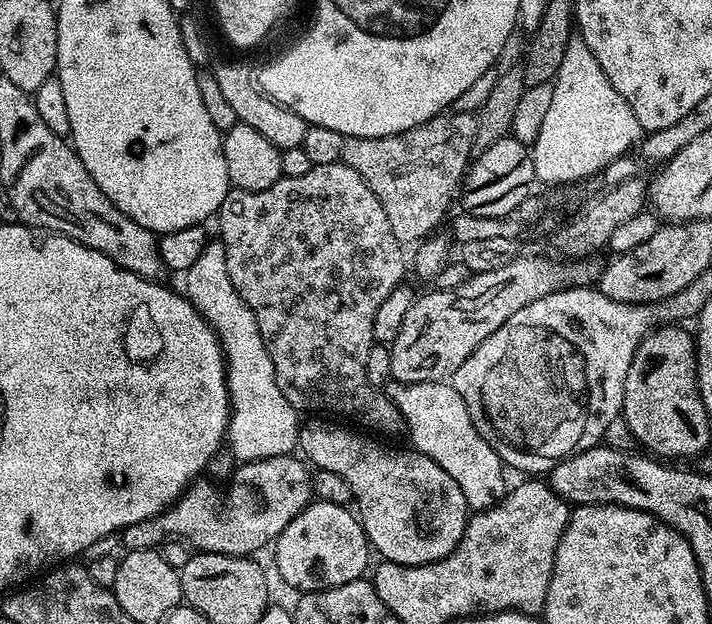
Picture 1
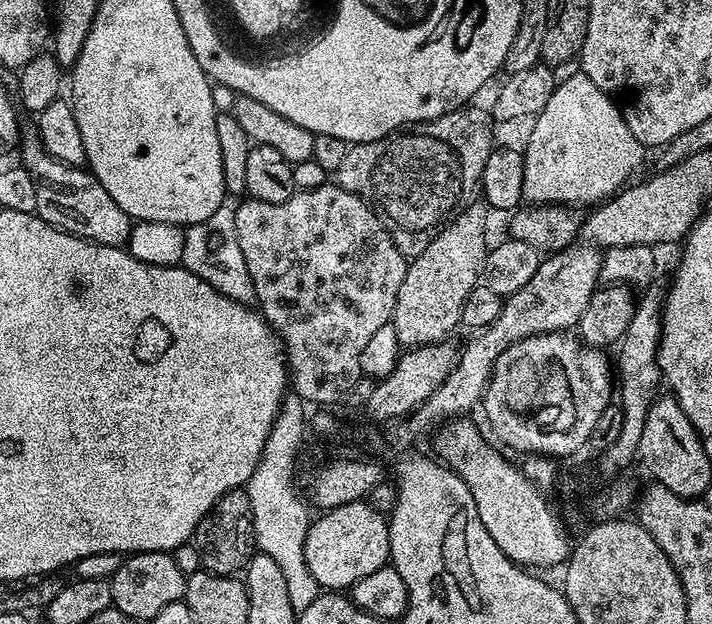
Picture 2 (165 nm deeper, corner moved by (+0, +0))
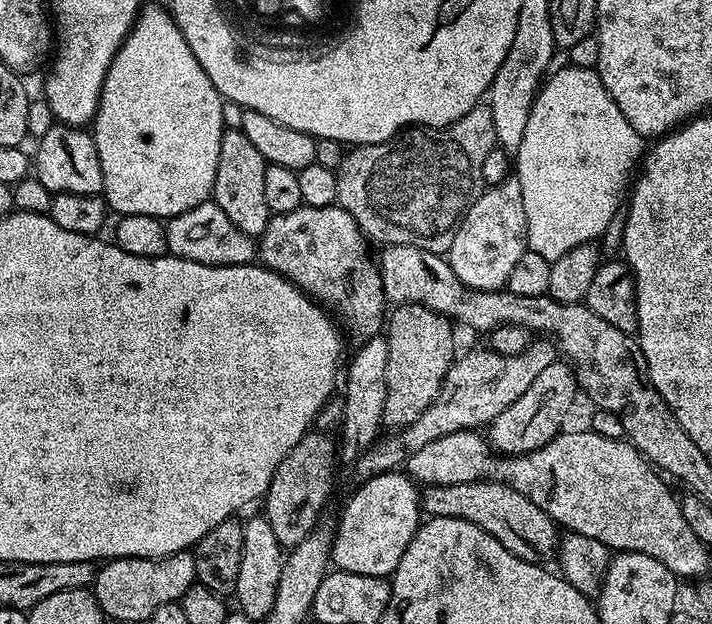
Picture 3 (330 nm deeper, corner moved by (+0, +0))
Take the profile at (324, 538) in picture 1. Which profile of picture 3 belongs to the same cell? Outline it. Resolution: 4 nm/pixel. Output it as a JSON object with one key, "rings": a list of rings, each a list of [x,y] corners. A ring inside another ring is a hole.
{"rings":[[[404,470],[383,472],[359,485],[360,489],[348,500],[340,525],[335,525],[332,538],[331,563],[341,572],[391,577],[406,546],[422,523],[420,493],[415,480]]]}

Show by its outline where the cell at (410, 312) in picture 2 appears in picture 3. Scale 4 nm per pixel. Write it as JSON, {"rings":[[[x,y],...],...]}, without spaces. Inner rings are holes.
{"rings":[[[397,304],[386,320],[386,410],[383,427],[399,430],[410,426],[436,400],[444,375],[454,363],[453,321],[421,304]]]}

